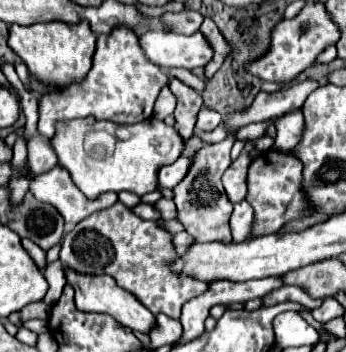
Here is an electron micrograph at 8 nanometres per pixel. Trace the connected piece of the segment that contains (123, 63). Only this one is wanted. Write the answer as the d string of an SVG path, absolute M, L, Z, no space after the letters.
M117 27L111 33L97 37L97 51L93 55L93 67L87 77L75 85L69 85L65 93L49 93L39 101L39 133L45 137L55 135L55 125L59 121L95 117L97 121L113 121L117 125L139 123L153 117L153 105L167 83L167 75L161 67L153 65L139 41L137 35L127 27Z

